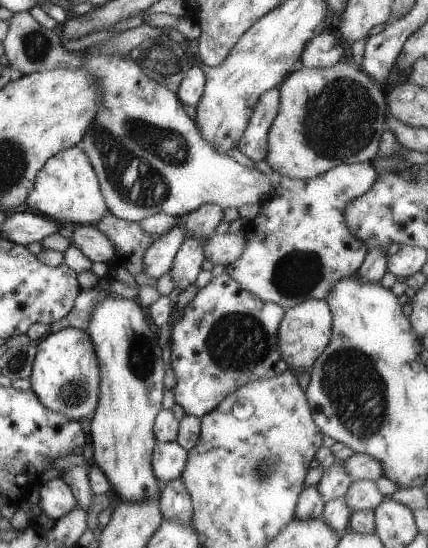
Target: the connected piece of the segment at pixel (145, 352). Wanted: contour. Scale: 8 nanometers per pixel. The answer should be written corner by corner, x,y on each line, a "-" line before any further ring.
110,292
106,299
94,304
90,325
86,330
90,341
97,351
98,369
100,369
100,393
98,407
91,417
90,435
93,443
93,460
108,477
111,489
121,501
148,501
160,497
162,484
154,475
152,456
157,439
154,435
156,416
162,409
165,367
162,361
162,347
158,343
159,330
149,319
137,298
124,299

